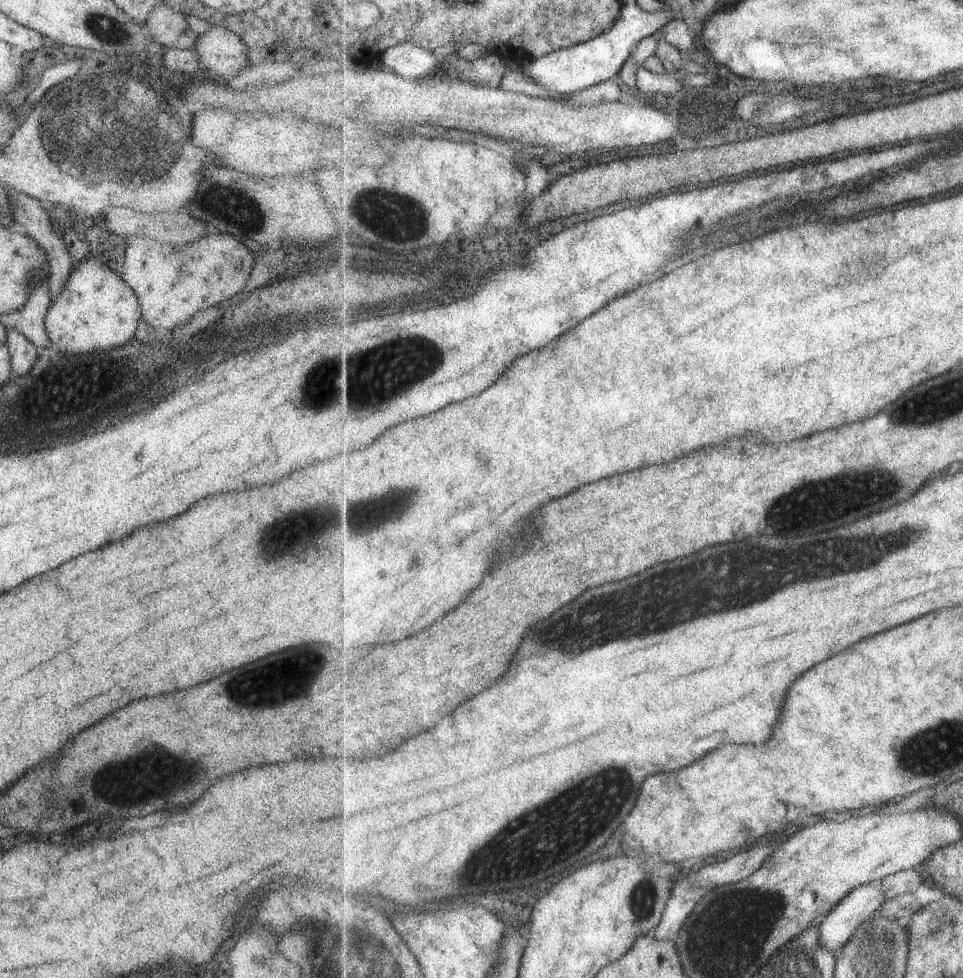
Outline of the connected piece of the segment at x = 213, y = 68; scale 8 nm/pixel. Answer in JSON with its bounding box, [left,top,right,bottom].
[193,26,249,80]

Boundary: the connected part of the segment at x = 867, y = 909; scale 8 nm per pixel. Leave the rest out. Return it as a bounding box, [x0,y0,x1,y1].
[820,881,886,950]

